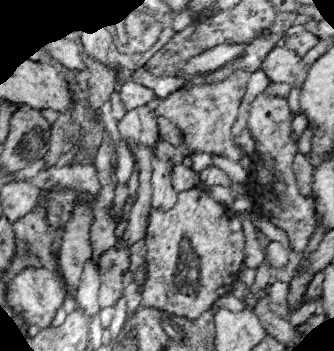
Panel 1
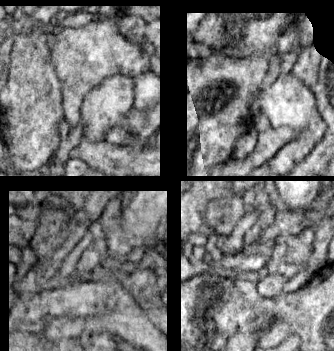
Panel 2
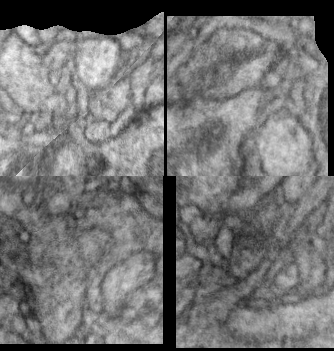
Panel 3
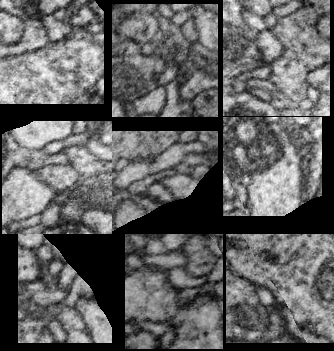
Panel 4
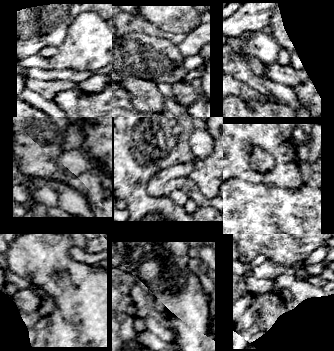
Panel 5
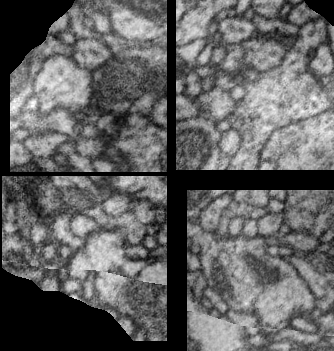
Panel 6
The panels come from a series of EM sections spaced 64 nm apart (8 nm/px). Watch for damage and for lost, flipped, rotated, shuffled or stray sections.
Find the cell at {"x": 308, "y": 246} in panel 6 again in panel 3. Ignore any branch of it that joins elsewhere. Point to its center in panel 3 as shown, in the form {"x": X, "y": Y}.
{"x": 58, "y": 204}

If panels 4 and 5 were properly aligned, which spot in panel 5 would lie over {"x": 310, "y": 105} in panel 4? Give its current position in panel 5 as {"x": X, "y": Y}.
{"x": 222, "y": 207}

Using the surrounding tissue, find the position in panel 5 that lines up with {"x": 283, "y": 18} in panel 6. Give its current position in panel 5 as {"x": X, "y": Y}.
{"x": 281, "y": 73}

